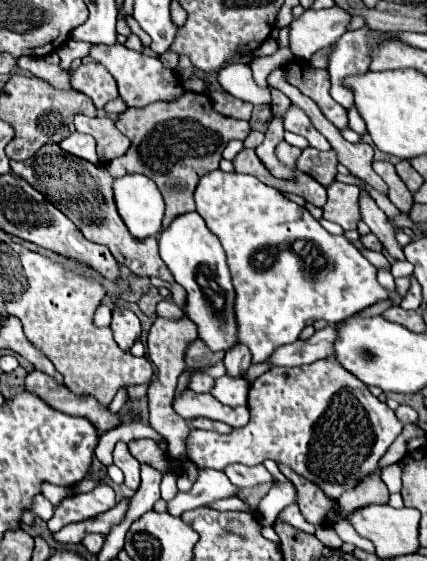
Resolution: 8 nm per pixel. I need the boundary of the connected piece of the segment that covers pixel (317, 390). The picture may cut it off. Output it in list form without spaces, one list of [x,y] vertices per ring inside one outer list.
[[[334,357],[318,359],[308,367],[272,367],[250,385],[248,409],[250,423],[246,427],[232,429],[230,435],[214,435],[212,431],[198,429],[190,431],[188,459],[196,465],[196,469],[224,469],[230,463],[260,465],[266,459],[274,459],[316,483],[330,499],[340,499],[344,491],[356,487],[364,477],[378,471],[378,461],[402,431],[402,423],[396,419],[394,411],[374,397],[368,387],[356,379],[356,375],[344,371]]]

